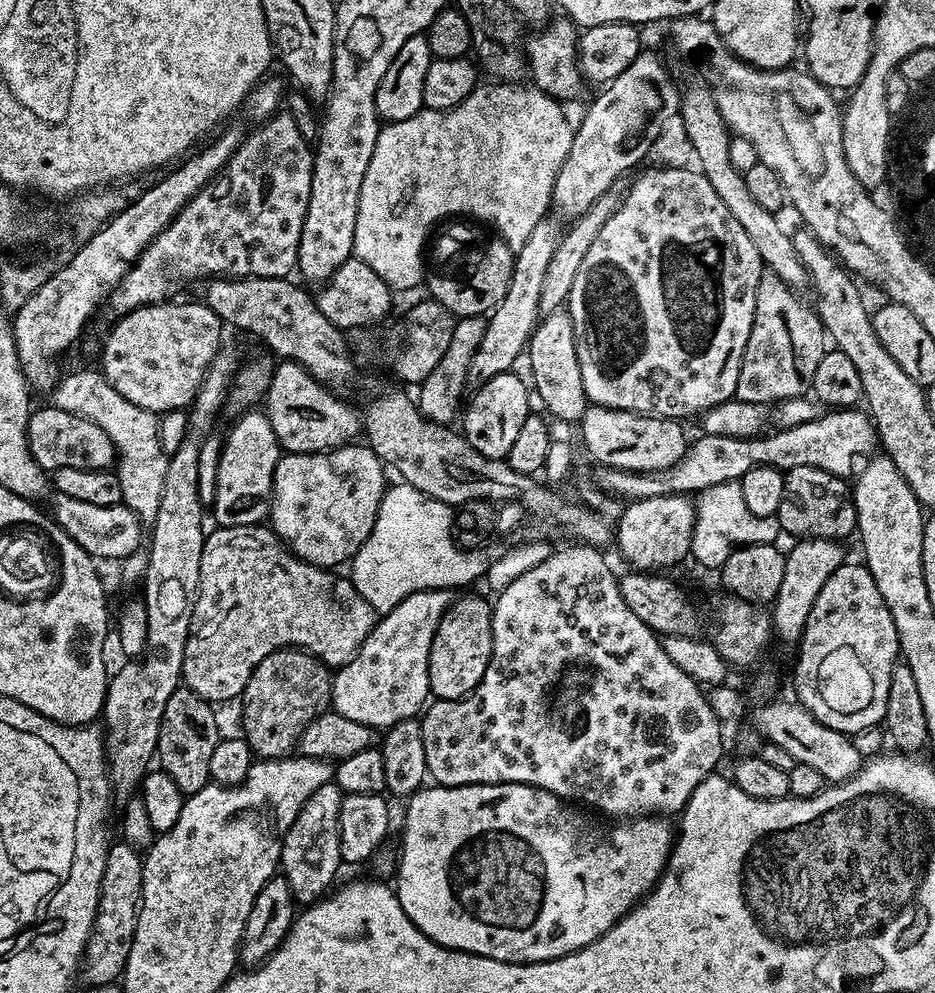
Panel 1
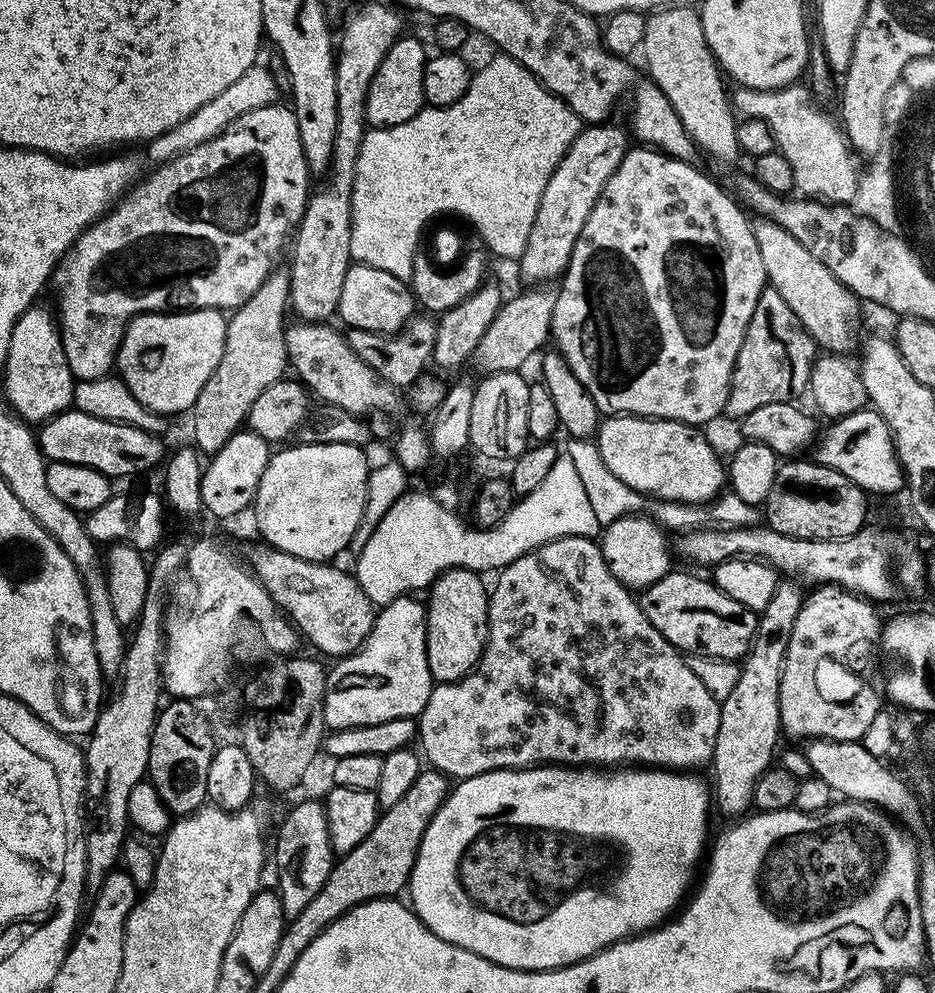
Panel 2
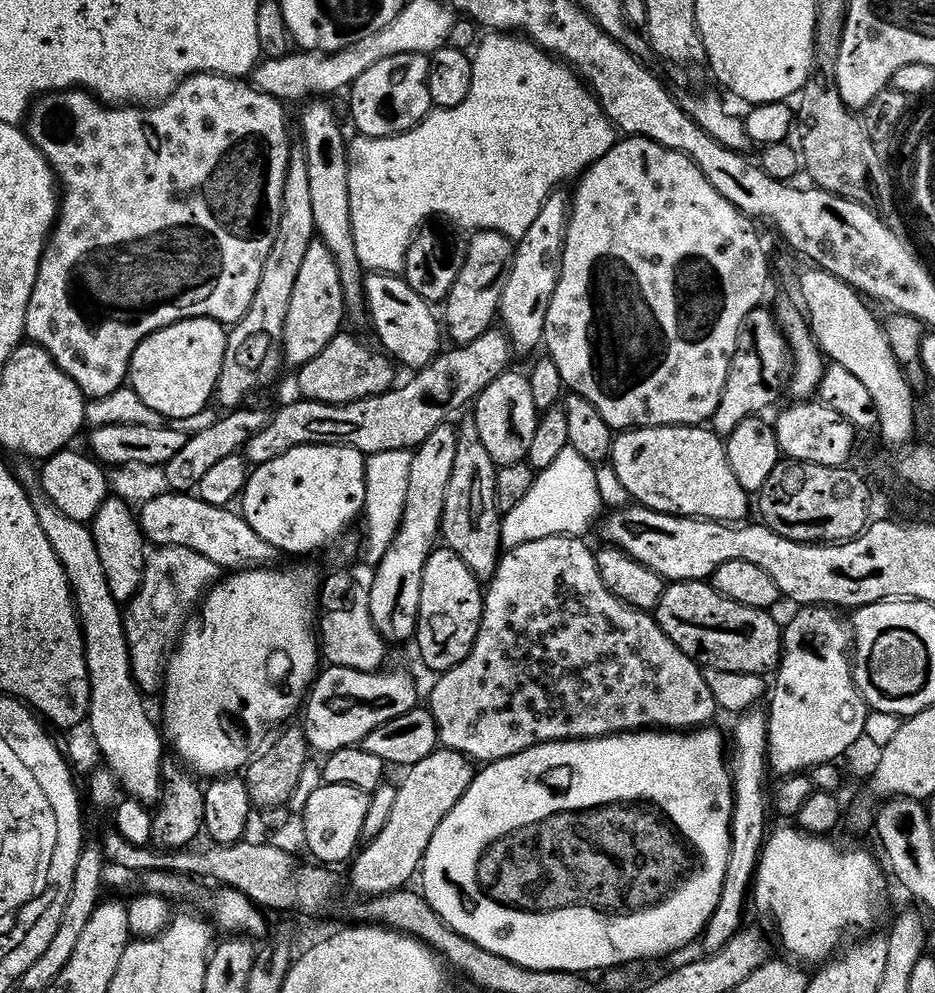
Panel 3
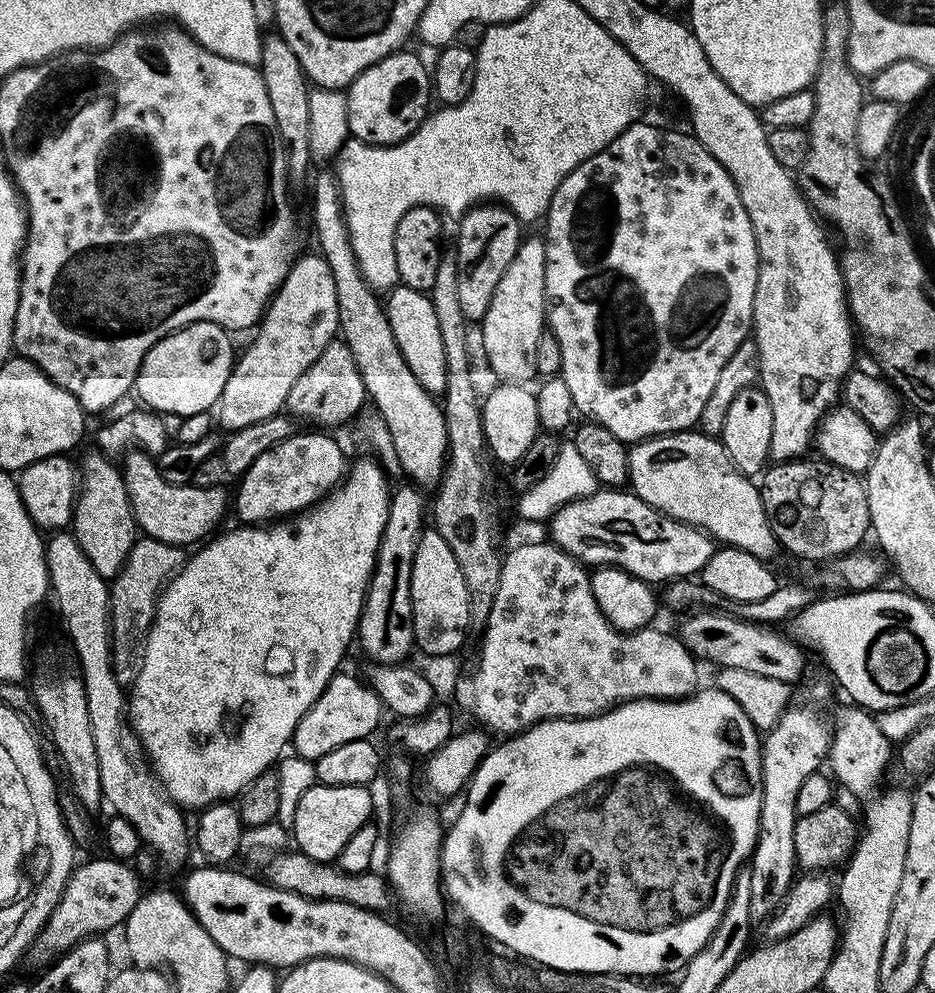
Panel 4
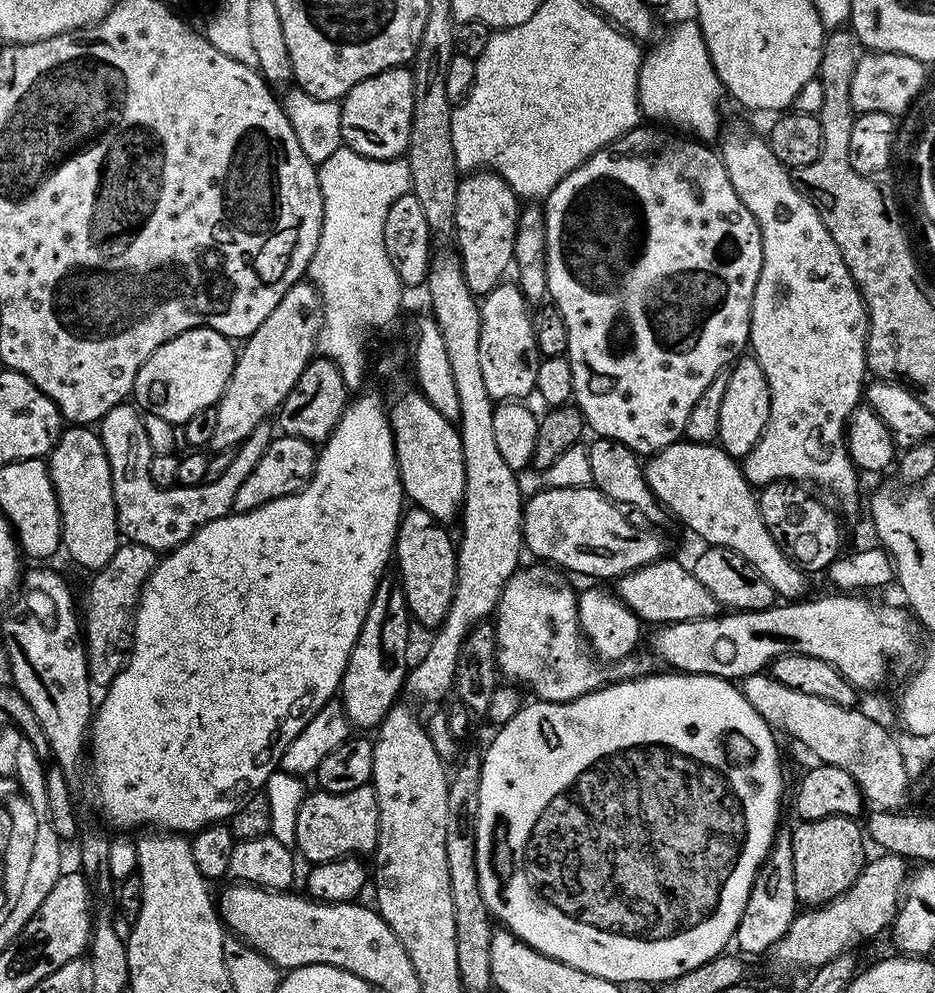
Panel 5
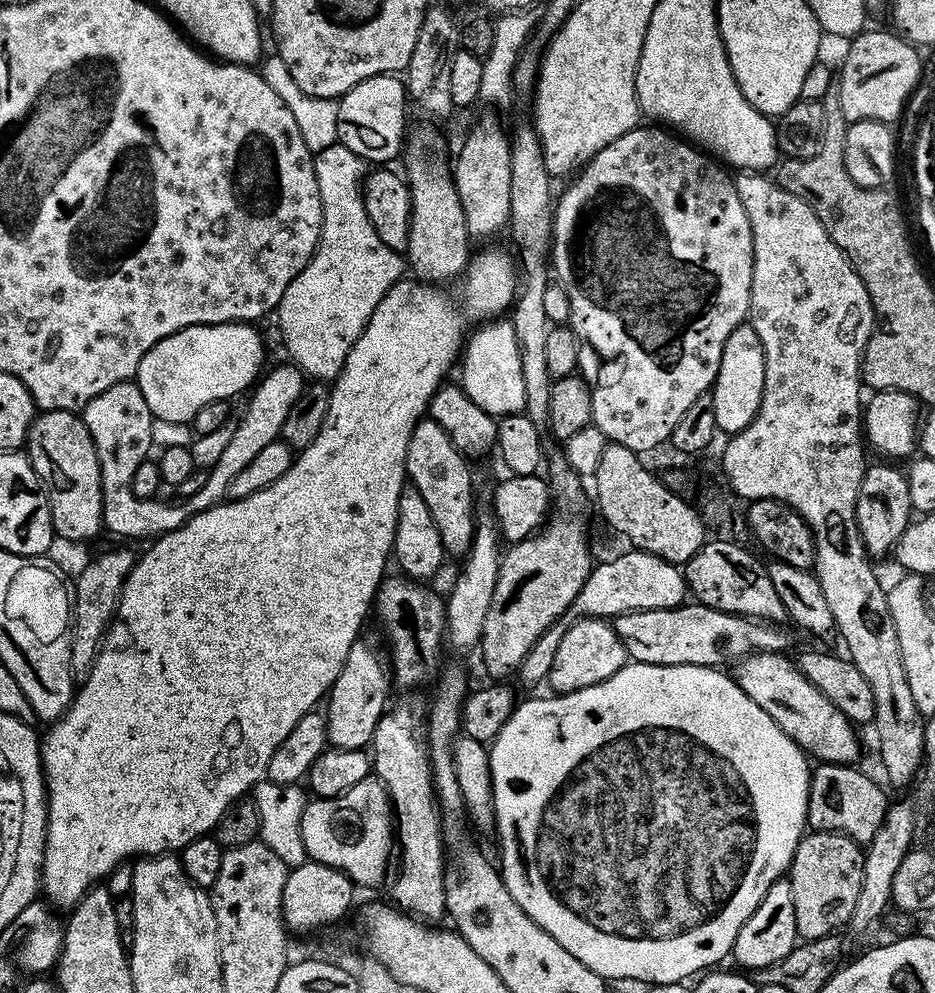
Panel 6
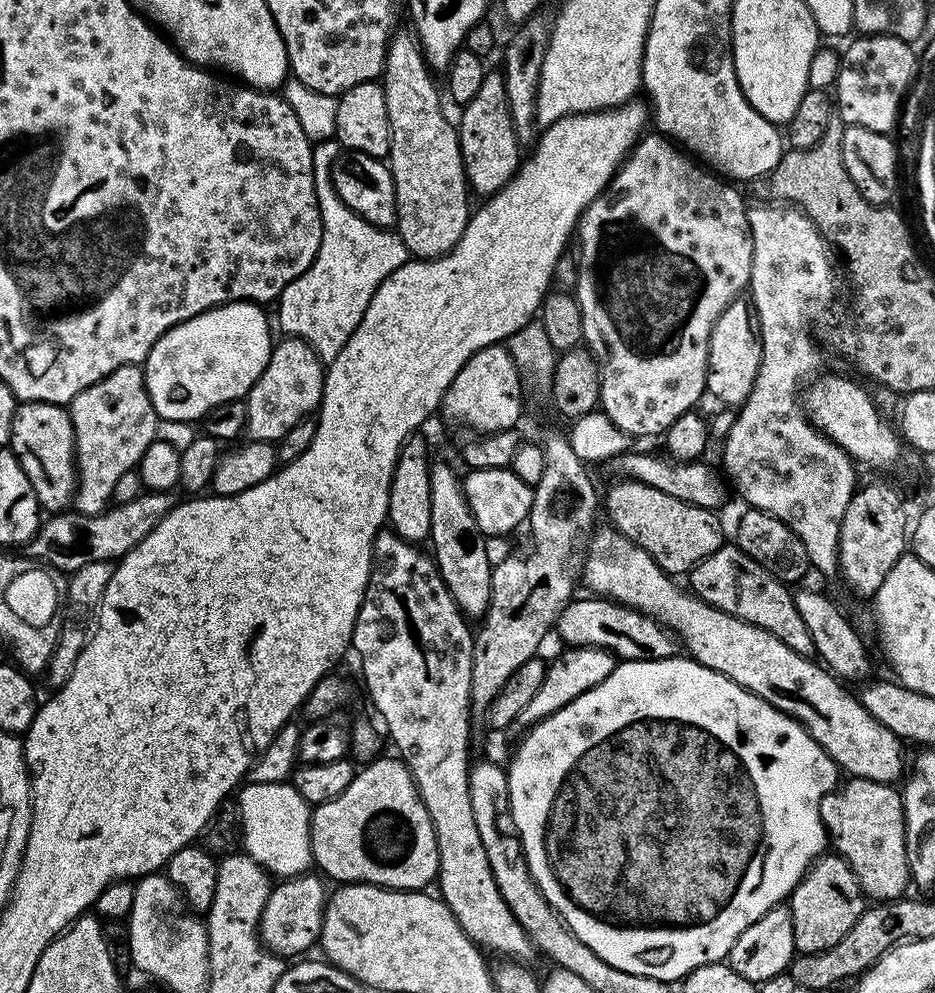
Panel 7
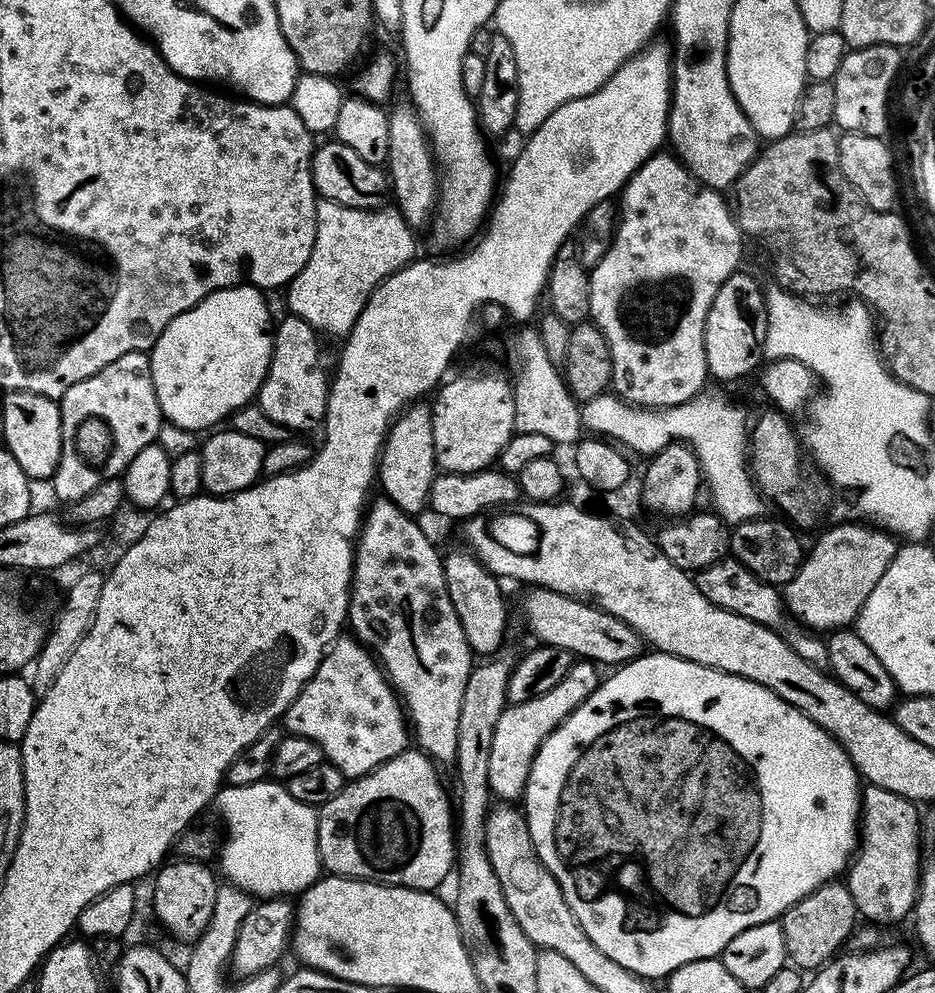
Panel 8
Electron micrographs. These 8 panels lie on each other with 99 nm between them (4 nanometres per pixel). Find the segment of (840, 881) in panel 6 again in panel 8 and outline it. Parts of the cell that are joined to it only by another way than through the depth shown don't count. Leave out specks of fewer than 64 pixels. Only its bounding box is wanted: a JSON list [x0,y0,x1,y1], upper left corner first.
[778,882,858,970]

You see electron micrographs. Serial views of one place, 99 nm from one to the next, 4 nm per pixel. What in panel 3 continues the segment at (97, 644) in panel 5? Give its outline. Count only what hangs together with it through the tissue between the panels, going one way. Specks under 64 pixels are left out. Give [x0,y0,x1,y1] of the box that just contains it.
[123,544,217,693]

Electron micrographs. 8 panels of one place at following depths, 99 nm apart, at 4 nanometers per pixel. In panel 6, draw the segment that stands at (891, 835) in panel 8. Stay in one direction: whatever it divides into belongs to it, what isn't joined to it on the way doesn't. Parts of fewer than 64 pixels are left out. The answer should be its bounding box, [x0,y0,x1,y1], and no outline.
[808,764,889,842]

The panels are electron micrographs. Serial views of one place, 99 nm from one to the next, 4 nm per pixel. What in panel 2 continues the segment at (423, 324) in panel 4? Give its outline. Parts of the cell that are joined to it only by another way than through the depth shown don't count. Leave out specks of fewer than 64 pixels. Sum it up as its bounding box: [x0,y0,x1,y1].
[338,263,414,334]

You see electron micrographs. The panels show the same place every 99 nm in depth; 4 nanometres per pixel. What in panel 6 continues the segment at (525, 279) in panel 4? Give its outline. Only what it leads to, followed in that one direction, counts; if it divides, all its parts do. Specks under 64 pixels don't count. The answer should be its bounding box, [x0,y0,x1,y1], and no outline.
[458,318,526,418]

